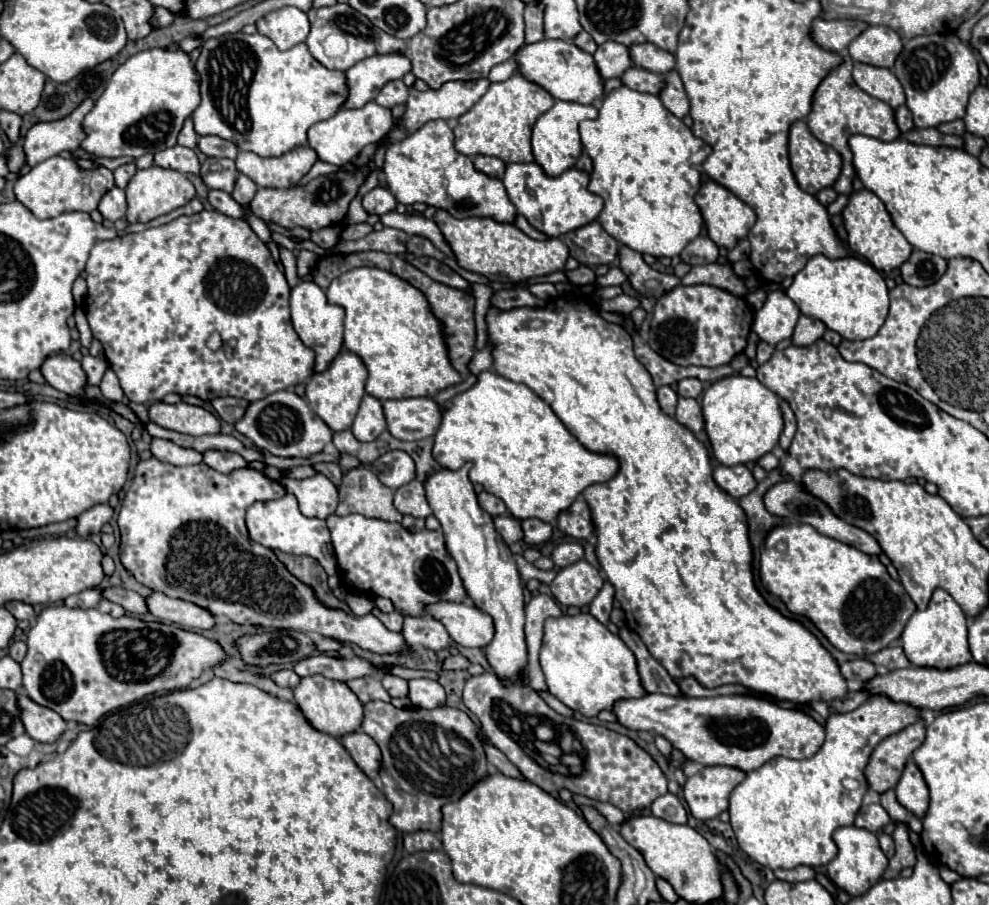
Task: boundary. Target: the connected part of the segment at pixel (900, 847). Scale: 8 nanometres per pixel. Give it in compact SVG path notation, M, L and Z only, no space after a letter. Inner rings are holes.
M898 824L894 834L892 834L894 842L896 842L896 854L892 856L886 872L884 872L884 878L898 878L900 872L908 866L914 866L916 864L916 856L914 856L914 848L908 840L908 832L906 832L906 826L904 824Z

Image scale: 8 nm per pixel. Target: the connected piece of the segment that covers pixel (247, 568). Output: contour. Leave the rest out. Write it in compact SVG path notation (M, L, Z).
M156 458L140 460L118 514L118 528L122 536L120 562L138 582L152 588L154 592L188 600L206 608L214 616L228 616L236 624L316 632L326 638L356 644L374 654L406 652L408 644L404 636L392 634L374 614L358 618L344 614L342 610L324 610L324 606L316 602L312 590L308 590L308 586L288 574L288 570L280 564L272 550L260 544L252 546L244 524L246 508L256 500L276 500L284 494L286 490L280 482L270 480L266 474L254 468L242 468L234 470L232 474L222 474L204 462L194 466L172 466L158 462Z

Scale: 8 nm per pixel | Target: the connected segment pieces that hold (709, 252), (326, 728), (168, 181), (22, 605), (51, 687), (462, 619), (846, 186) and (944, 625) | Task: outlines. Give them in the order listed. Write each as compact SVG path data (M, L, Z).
M698 236L696 240L692 240L684 252L681 252L681 260L692 266L696 264L710 264L716 262L720 256L718 246L708 238L708 236Z
M306 676L300 680L300 684L294 688L294 700L298 708L302 710L304 718L310 722L312 728L330 734L334 738L340 738L348 732L354 732L360 728L362 722L362 702L356 698L356 694L346 686L346 682L330 680L326 676Z
M150 166L146 170L138 170L132 180L126 186L126 198L128 198L128 214L126 220L130 224L134 222L150 222L162 214L168 214L184 204L188 204L196 196L194 184L176 170L166 170L160 166Z
M12 600L12 602L6 602L4 608L6 608L16 620L30 620L30 618L34 616L32 606L26 604L26 602L16 602L16 600Z
M66 606L44 608L38 614L34 626L30 628L26 644L28 654L20 664L24 674L22 688L26 690L26 694L40 706L58 712L64 720L74 720L86 726L96 726L96 722L104 714L130 702L136 702L148 694L156 694L160 690L170 692L186 688L190 680L202 674L202 670L216 666L224 658L224 652L216 642L196 632L186 632L178 626L162 622L142 622L132 616L112 618L110 614L102 614L96 608L90 610L66 608Z
M438 602L428 606L428 614L440 620L450 638L466 648L486 648L494 638L494 622L488 614L466 602Z
M842 52L844 56L844 64L840 64L838 68L834 68L818 86L818 90L814 92L814 102L812 102L812 112L806 118L806 124L810 128L810 132L820 140L826 142L828 146L832 146L844 160L840 178L834 184L834 190L838 194L850 194L852 192L852 180L856 176L856 170L852 166L852 152L848 146L848 138L854 134L864 134L864 136L872 136L878 140L896 140L900 138L900 130L896 126L896 118L894 118L894 110L878 100L868 96L866 92L862 92L854 80L852 80L852 60L848 58L848 52Z
M938 588L932 594L928 606L912 614L902 632L902 648L906 652L906 658L914 666L928 666L928 668L954 668L960 664L968 664L972 660L972 654L968 650L966 626L968 622L964 610L954 602L954 598L948 592Z

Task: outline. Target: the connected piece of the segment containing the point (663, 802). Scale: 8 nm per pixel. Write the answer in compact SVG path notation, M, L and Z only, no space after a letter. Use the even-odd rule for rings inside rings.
M664 794L664 796L660 796L660 798L656 798L656 802L652 804L652 814L656 816L656 818L662 818L662 820L668 820L668 810L684 810L684 806L682 806L682 802L674 796L674 794Z

